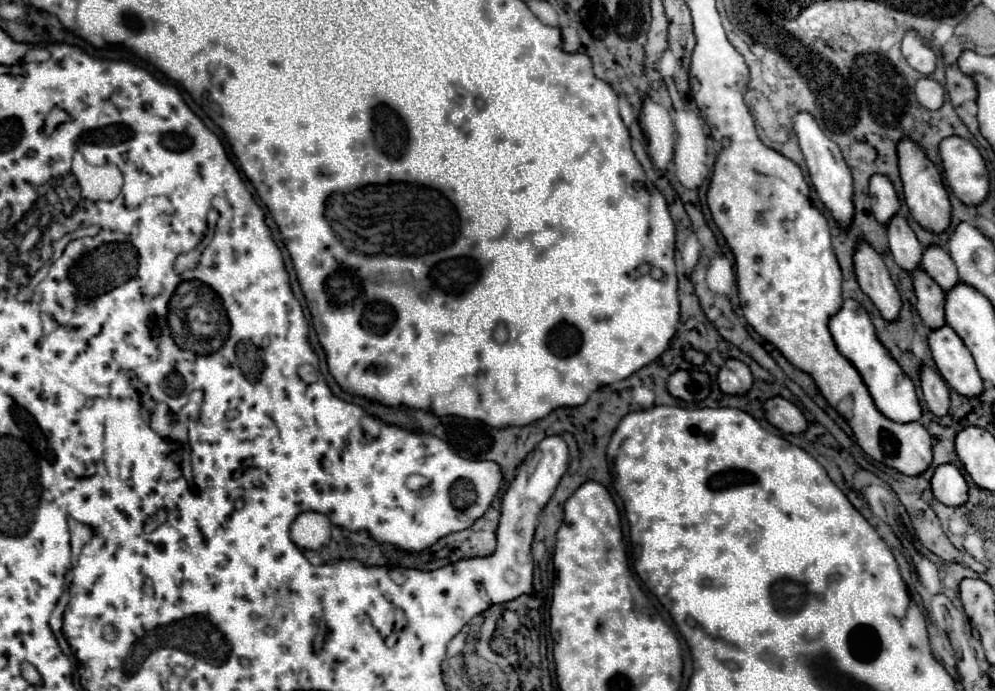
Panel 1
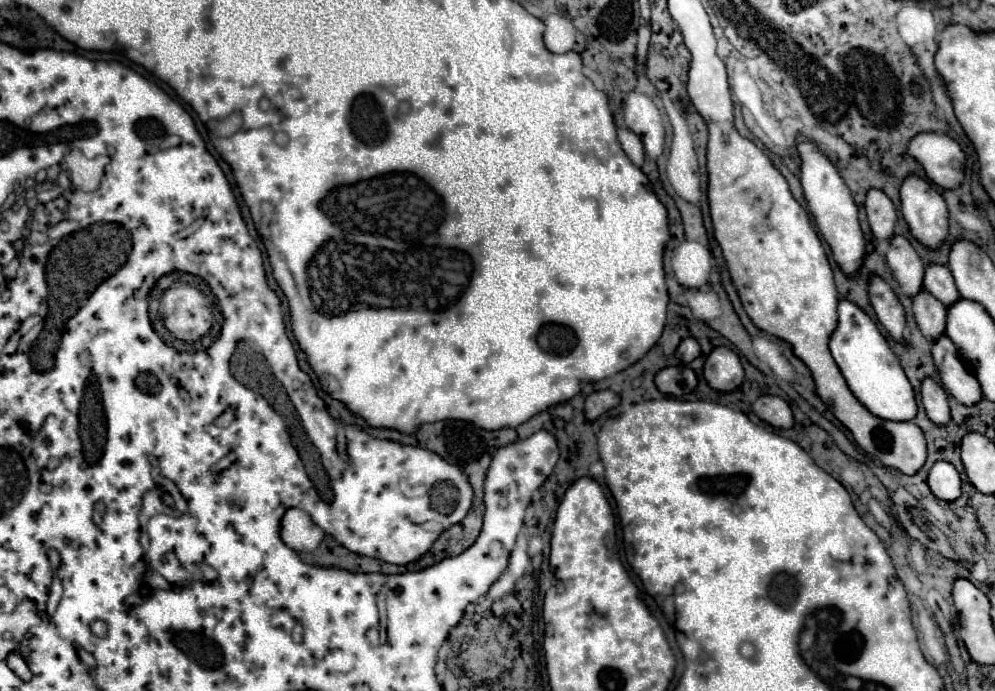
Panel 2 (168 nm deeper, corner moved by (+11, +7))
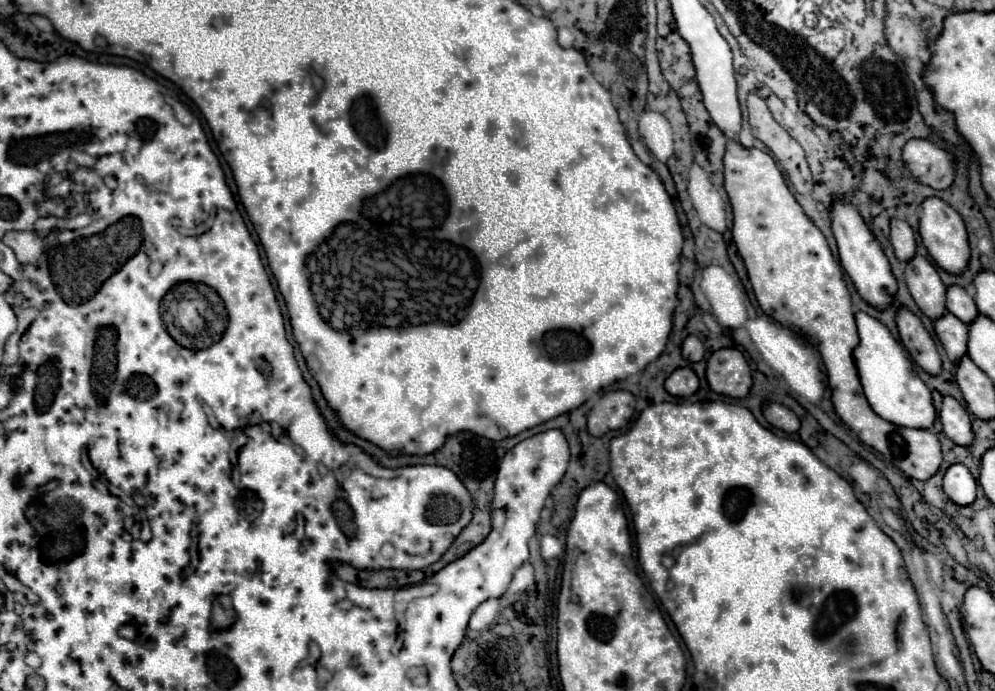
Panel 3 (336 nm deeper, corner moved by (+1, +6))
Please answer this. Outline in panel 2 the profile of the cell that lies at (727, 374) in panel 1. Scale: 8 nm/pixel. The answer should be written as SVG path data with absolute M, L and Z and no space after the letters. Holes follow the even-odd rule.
M724 346L714 348L704 362L704 378L714 390L736 390L744 380L744 368L740 364L738 354Z

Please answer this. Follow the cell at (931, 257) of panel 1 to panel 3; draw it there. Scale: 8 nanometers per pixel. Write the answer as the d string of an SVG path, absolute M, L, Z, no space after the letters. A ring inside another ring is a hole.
M956 285L948 287L946 309L966 325L970 325L978 317L978 309L976 309L976 303L974 303L972 295L966 289L956 287Z

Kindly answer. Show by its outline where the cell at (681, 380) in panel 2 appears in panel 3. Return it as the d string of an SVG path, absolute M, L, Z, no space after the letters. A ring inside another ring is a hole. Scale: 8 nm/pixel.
M690 367L676 369L668 379L666 379L666 391L674 397L690 397L698 389L698 377Z

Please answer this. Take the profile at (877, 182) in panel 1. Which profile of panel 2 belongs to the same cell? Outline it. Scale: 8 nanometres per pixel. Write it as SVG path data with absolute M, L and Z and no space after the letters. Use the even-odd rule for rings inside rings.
M870 188L864 206L874 236L890 240L890 236L894 236L894 224L896 224L896 208L892 200L882 190Z

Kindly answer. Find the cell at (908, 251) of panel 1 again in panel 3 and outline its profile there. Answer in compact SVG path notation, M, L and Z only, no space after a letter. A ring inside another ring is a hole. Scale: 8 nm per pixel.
M916 255L910 263L906 263L904 277L910 295L914 297L922 313L928 315L932 321L940 319L946 313L946 287L930 261Z

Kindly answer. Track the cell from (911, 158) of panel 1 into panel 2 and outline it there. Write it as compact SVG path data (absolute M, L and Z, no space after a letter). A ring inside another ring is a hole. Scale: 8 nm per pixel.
M908 174L900 186L900 202L912 236L928 248L938 248L948 234L944 198L918 174Z

